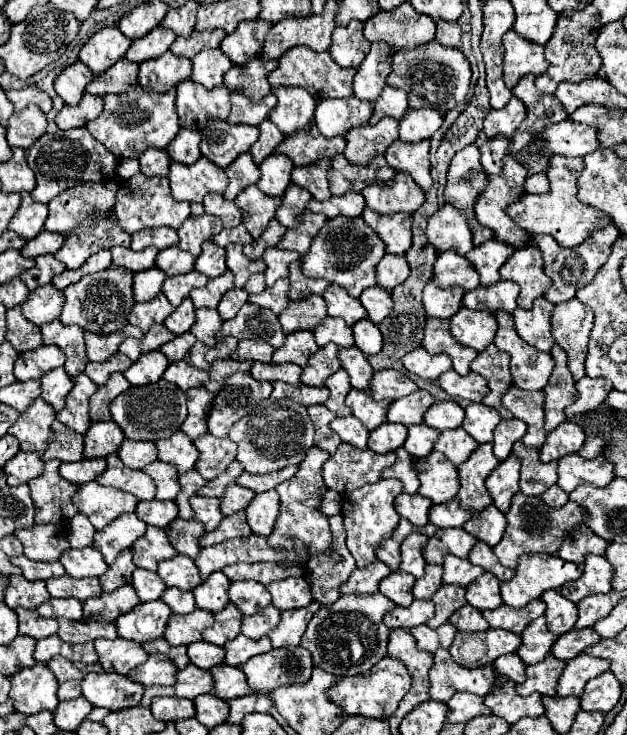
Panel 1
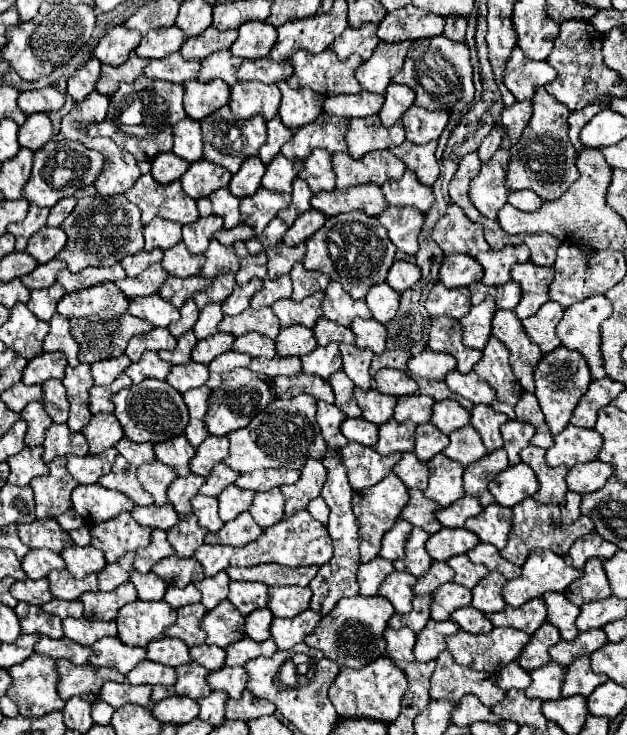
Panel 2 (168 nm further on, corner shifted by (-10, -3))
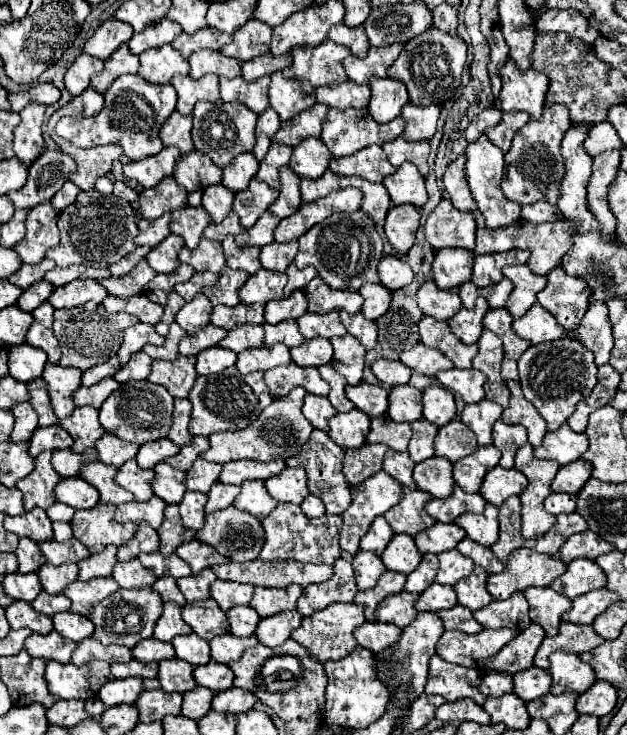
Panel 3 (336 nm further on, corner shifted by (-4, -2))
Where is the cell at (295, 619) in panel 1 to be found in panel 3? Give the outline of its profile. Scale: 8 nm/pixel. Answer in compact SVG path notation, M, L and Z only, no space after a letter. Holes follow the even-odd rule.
M287 610L281 614L269 616L269 618L261 618L255 634L261 644L275 648L289 640L291 632L301 624L301 620L303 620L303 616L297 614L297 610Z

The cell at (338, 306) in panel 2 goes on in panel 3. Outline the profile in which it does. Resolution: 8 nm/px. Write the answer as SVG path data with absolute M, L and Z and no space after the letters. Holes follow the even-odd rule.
M315 276L305 286L305 296L309 300L309 312L347 312L357 314L361 310L363 298L359 292L347 292L347 290L333 290L323 282L321 276Z

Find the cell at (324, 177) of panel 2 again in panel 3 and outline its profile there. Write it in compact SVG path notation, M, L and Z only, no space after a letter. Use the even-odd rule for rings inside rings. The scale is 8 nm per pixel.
M305 138L297 148L293 148L289 166L301 178L315 180L321 174L325 174L329 160L331 160L331 154L319 138Z

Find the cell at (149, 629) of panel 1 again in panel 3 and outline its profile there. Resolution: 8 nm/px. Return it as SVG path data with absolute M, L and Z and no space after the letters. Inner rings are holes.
M121 588L115 594L111 594L109 598L101 600L95 606L93 614L89 616L91 622L95 624L93 638L97 638L103 644L121 644L121 646L133 648L139 640L153 636L153 628L161 616L161 610L163 610L163 600L155 590L151 590L151 588L123 590Z

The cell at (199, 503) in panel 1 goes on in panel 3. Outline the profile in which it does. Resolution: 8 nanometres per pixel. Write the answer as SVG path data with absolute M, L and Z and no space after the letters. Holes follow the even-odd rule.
M189 490L185 492L185 498L179 504L179 512L181 512L185 528L199 530L203 526L203 520L205 520L203 508L205 508L205 504L207 504L207 494L189 492Z

